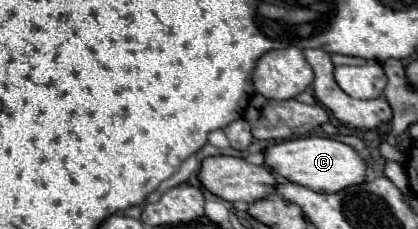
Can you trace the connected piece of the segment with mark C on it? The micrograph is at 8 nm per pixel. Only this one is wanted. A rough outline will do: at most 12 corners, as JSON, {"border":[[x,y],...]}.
{"border":[[327,136],[284,140],[264,164],[294,184],[340,192],[366,162]]}

